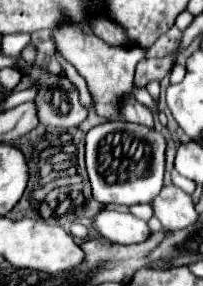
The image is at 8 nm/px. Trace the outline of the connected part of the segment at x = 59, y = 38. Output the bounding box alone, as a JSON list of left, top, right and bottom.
[54,26,146,120]

